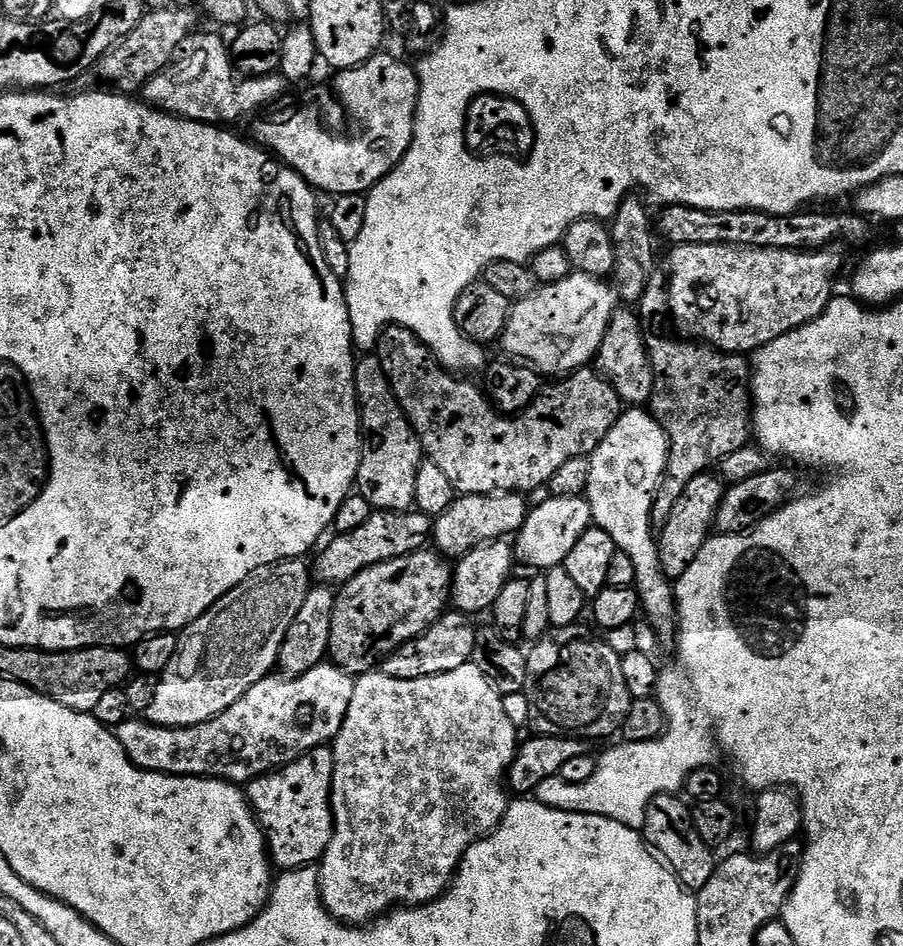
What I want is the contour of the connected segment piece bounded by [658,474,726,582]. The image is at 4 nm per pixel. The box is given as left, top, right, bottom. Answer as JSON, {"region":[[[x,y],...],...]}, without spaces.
{"region":[[[705,474],[696,476],[694,482],[690,482],[690,486],[682,490],[682,498],[678,506],[674,506],[674,514],[670,514],[670,522],[666,522],[666,526],[658,533],[662,570],[669,581],[680,580],[682,574],[690,570],[690,562],[698,558],[702,546],[713,535],[718,506],[724,497],[725,487],[725,481],[719,475]]]}

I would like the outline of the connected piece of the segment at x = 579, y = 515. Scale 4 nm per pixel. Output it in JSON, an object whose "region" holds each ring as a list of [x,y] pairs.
{"region":[[[552,496],[548,498],[545,504],[540,504],[531,509],[526,518],[526,522],[520,527],[519,532],[514,537],[514,551],[517,561],[521,565],[529,564],[530,567],[536,568],[532,570],[547,570],[549,568],[561,567],[566,558],[566,554],[570,554],[570,550],[574,550],[574,542],[578,542],[578,538],[582,538],[582,534],[592,524],[592,511],[584,496],[575,496],[574,498],[558,498]]]}

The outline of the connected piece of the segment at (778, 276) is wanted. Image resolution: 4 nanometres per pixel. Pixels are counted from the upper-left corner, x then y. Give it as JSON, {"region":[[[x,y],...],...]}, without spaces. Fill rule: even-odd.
{"region":[[[678,244],[668,256],[668,311],[675,331],[687,339],[703,342],[721,352],[754,354],[762,346],[782,338],[782,334],[794,328],[806,326],[828,303],[834,299],[832,287],[836,275],[844,264],[844,256],[839,247],[829,246],[819,250],[770,250],[750,246],[690,246]]]}

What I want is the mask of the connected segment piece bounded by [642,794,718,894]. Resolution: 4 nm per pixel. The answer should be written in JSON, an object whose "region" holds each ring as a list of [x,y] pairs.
{"region":[[[676,794],[654,797],[648,803],[642,835],[648,847],[671,868],[681,886],[695,894],[702,890],[702,886],[706,886],[706,882],[710,882],[710,874],[714,874],[718,860],[712,857],[715,856],[713,849],[702,842],[692,821],[691,807],[687,803],[684,805],[680,798]]]}

